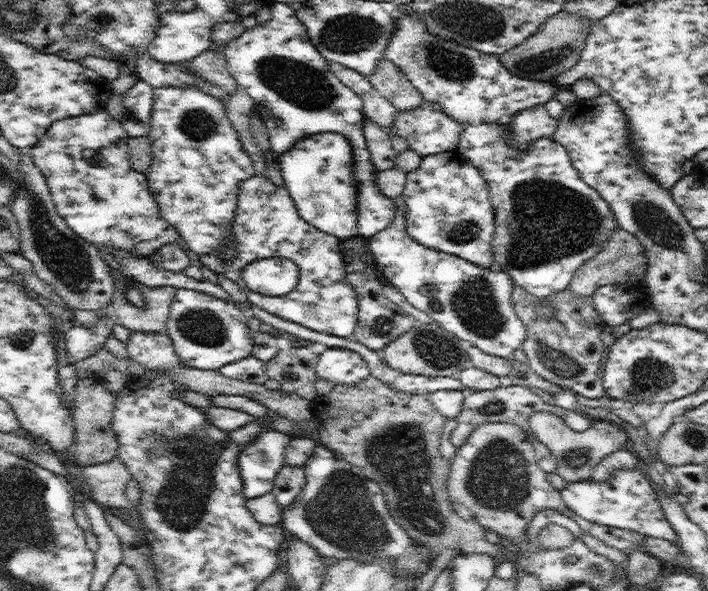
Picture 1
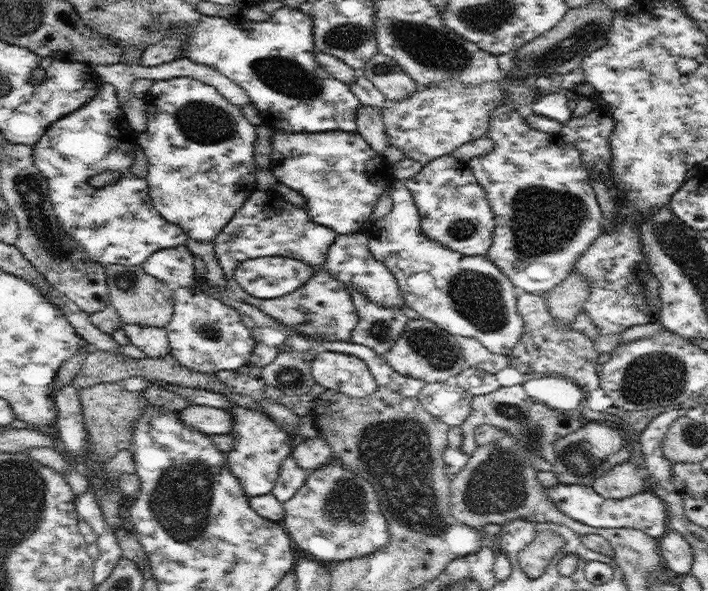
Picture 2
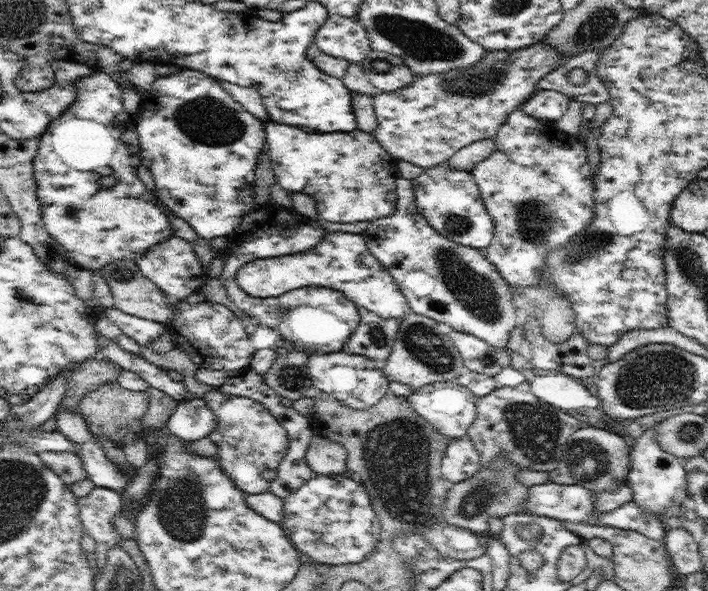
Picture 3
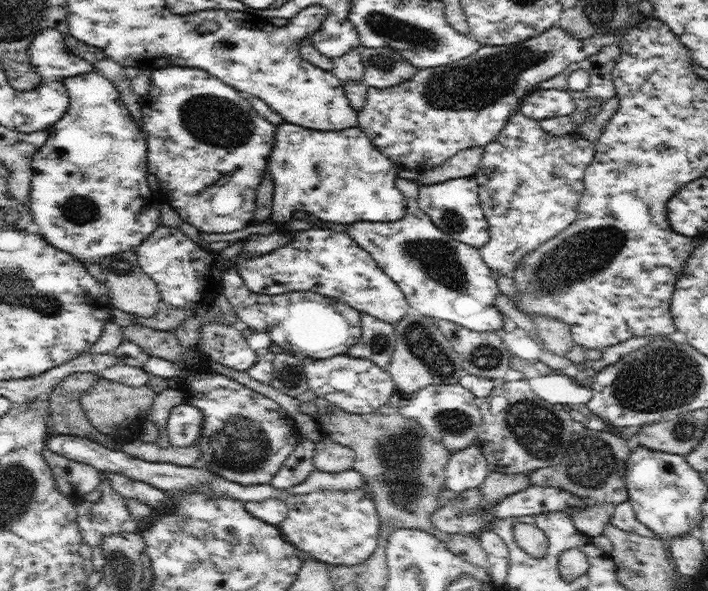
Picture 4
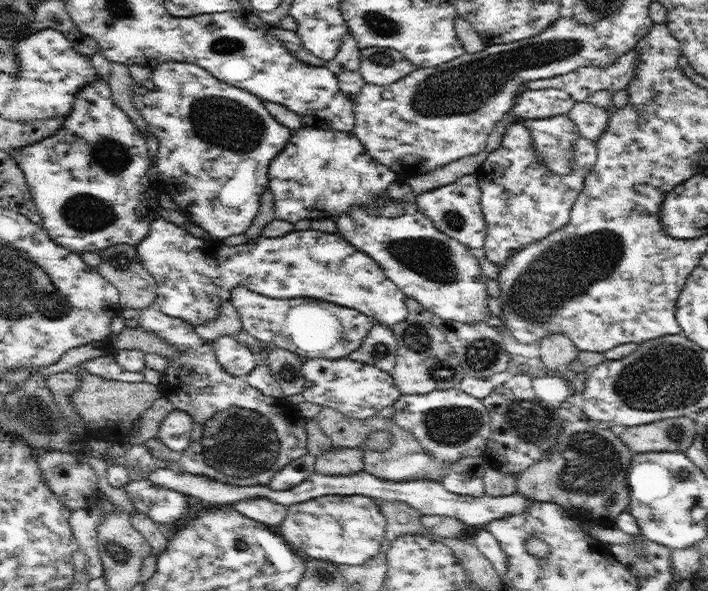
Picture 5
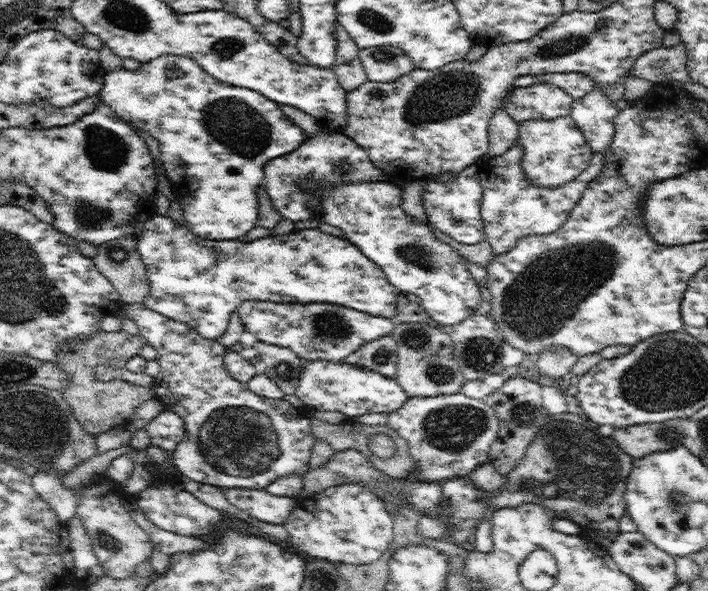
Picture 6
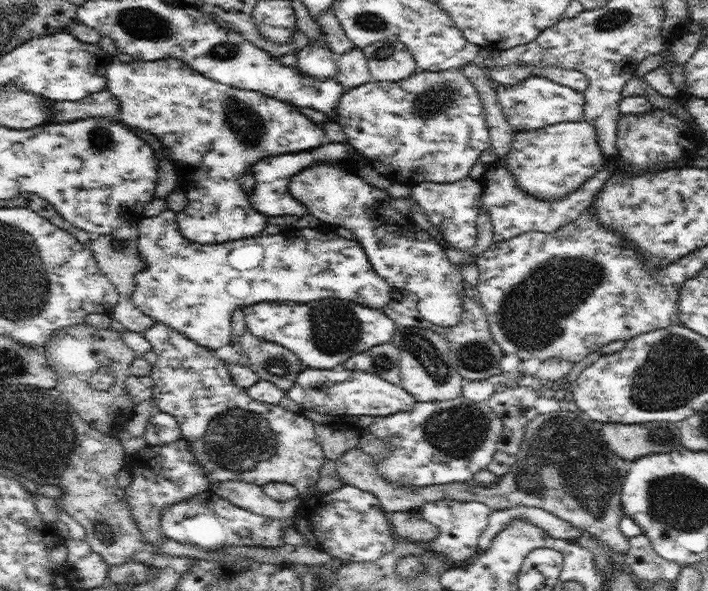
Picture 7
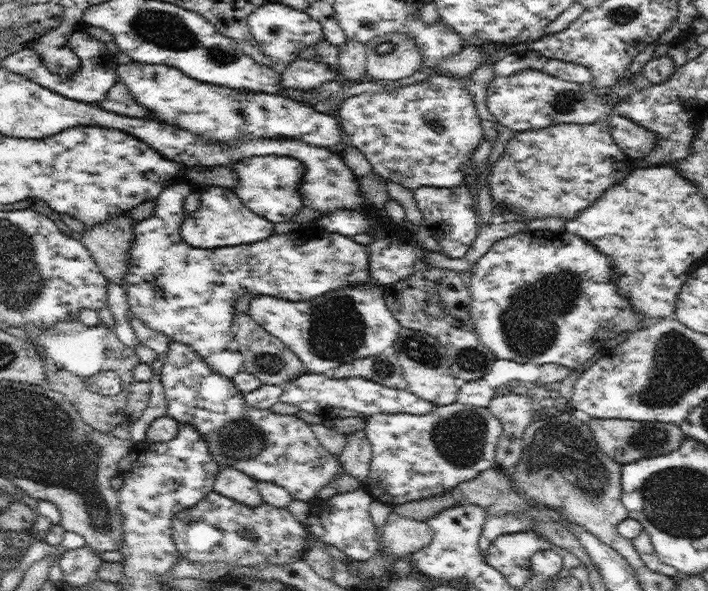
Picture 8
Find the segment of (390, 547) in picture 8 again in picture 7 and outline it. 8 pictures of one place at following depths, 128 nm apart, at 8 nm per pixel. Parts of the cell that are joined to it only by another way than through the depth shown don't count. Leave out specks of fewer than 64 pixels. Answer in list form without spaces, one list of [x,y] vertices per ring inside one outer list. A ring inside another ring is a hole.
[[[408,511],[394,512],[390,516],[390,525],[392,525],[391,529],[395,538],[406,538],[424,545],[439,536],[439,530],[436,525],[423,518],[412,518]]]

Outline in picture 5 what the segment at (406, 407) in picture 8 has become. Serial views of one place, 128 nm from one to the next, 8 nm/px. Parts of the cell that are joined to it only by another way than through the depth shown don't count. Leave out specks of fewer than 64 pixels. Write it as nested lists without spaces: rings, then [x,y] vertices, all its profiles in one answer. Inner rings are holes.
[[[348,357],[340,359],[313,358],[303,363],[302,374],[305,378],[303,399],[322,406],[339,410],[346,416],[365,419],[376,415],[382,408],[393,405],[401,395],[393,376],[371,364],[358,362]]]

